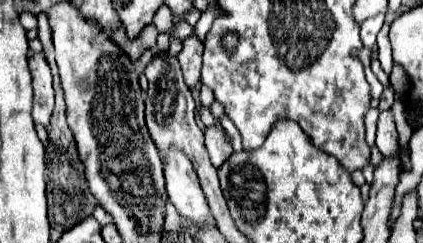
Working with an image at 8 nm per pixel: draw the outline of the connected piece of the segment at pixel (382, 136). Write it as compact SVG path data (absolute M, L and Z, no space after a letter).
M385 110L379 114L379 122L377 122L377 140L375 146L381 150L381 154L385 158L393 156L399 150L399 142L397 142L397 130L395 130L395 120L391 110Z

